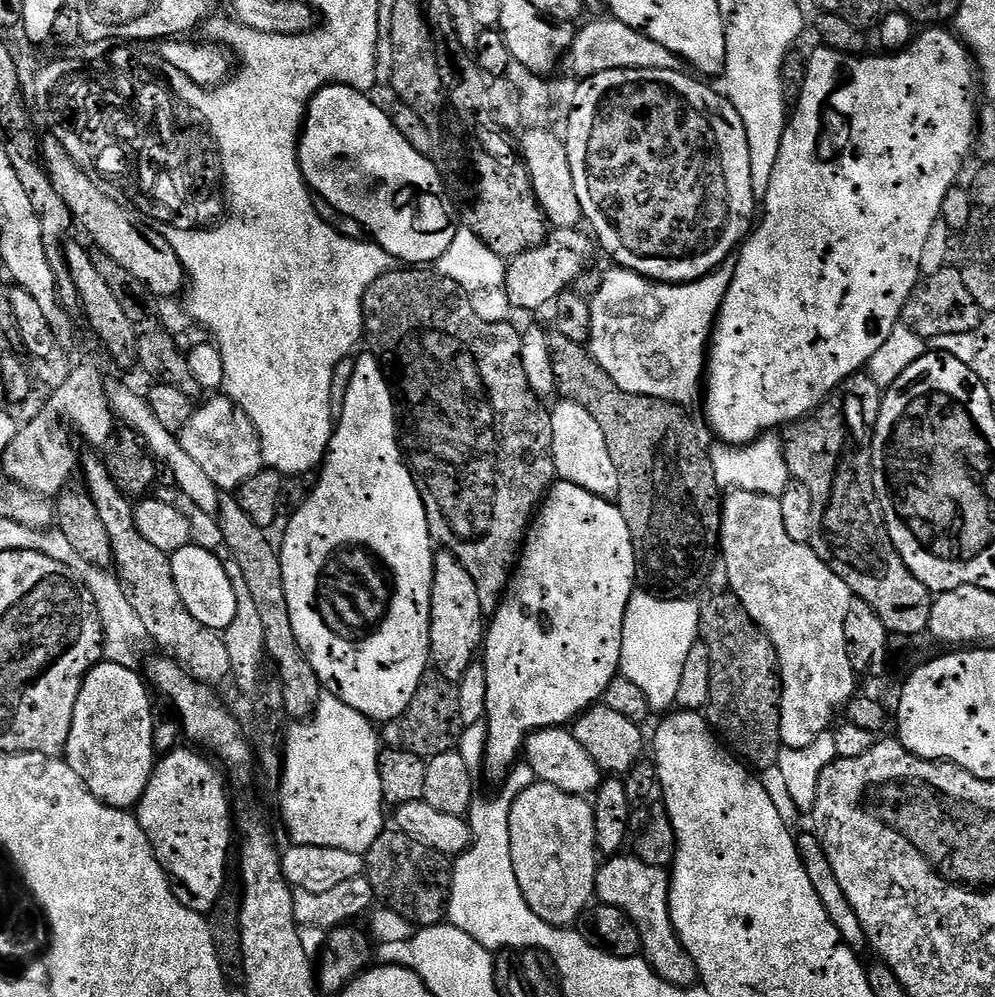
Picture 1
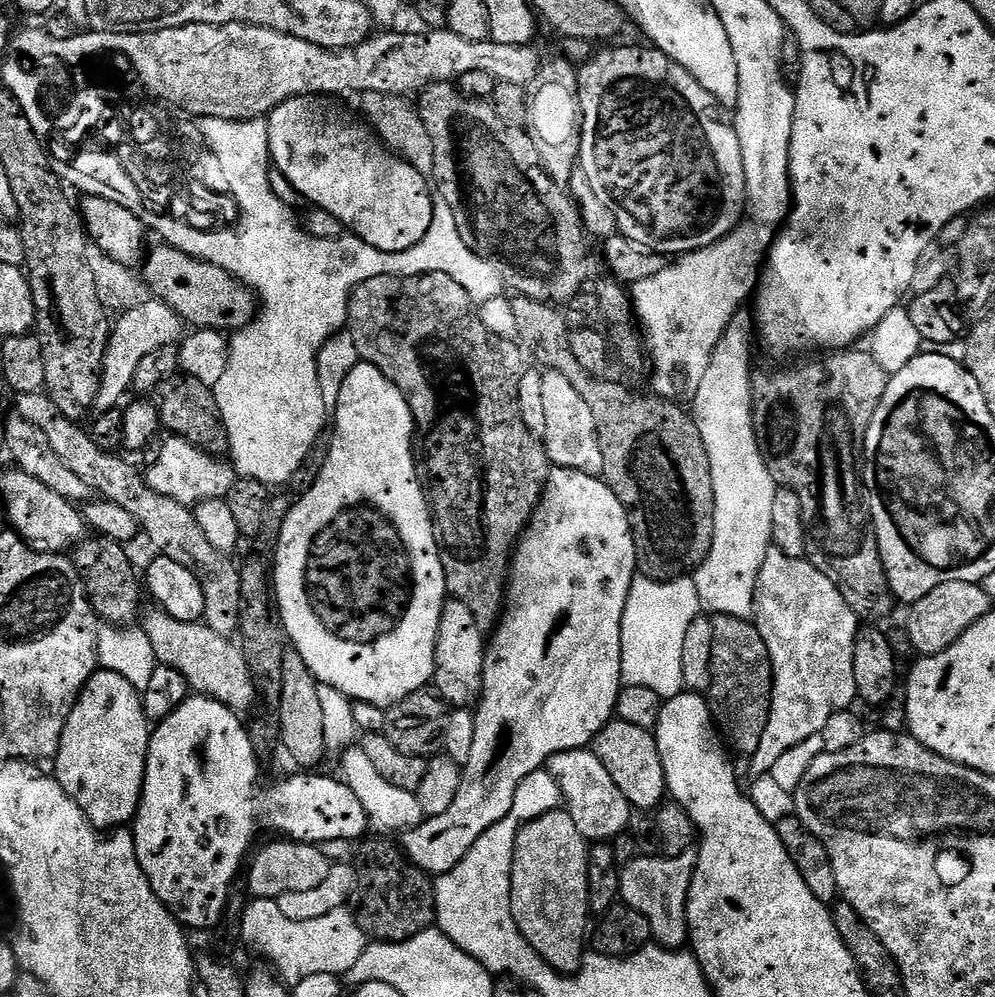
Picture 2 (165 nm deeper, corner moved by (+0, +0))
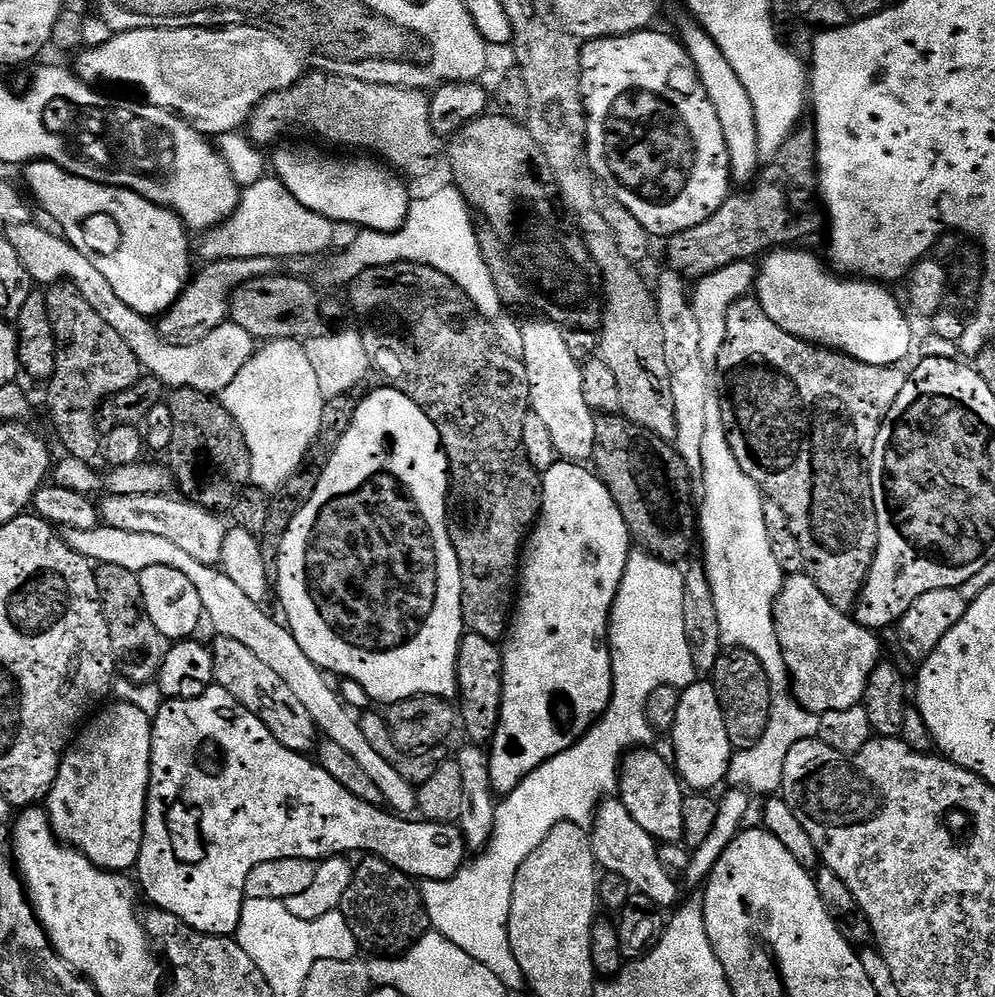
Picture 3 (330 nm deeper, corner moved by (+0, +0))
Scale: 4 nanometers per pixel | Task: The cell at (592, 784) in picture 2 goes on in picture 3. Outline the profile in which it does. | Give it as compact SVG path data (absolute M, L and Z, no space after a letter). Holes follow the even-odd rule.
M620 806L613 816L599 817L595 825L596 833L593 831L590 836L592 855L595 863L599 865L605 873L613 872L621 876L629 883L631 891L638 894L641 892L645 896L645 901L651 902L657 909L671 909L677 903L680 896L681 885L670 878L665 873L665 868L658 862L658 844L653 840L642 826L638 826L629 818L627 810ZM653 900L653 901L652 901ZM673 903L673 904L672 904ZM672 904L672 905L671 905Z

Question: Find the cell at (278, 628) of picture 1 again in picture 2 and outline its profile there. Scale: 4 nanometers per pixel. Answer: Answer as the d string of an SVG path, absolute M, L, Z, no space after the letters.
M295 650L287 653L284 662L284 681L282 682L282 694L278 701L280 716L279 743L284 744L288 756L296 764L301 764L301 769L316 770L324 760L324 748L328 744L326 738L326 714L322 714L322 702L318 695L321 683L316 675L308 669L306 662Z

